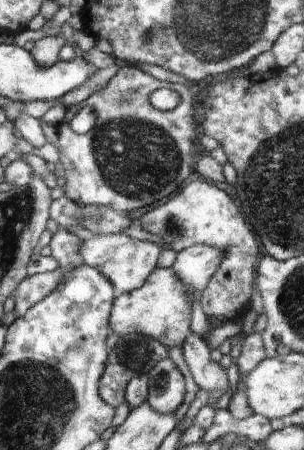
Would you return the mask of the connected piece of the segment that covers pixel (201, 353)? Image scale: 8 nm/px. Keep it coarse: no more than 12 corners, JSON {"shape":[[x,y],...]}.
{"shape":[[192,333],[184,360],[208,406],[226,393],[226,370],[211,360],[204,337]]}

